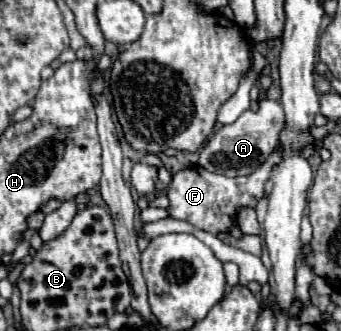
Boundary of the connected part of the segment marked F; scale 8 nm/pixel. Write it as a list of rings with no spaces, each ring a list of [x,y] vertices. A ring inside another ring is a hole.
[[[275,149],[251,175],[245,175],[245,177],[225,177],[225,175],[209,173],[207,169],[201,169],[201,165],[193,165],[183,171],[177,171],[167,189],[169,217],[187,221],[193,227],[213,233],[213,235],[229,233],[229,229],[237,223],[239,211],[245,207],[255,209],[257,201],[265,197],[265,183],[269,181],[269,173],[281,161],[283,161],[281,151]]]

